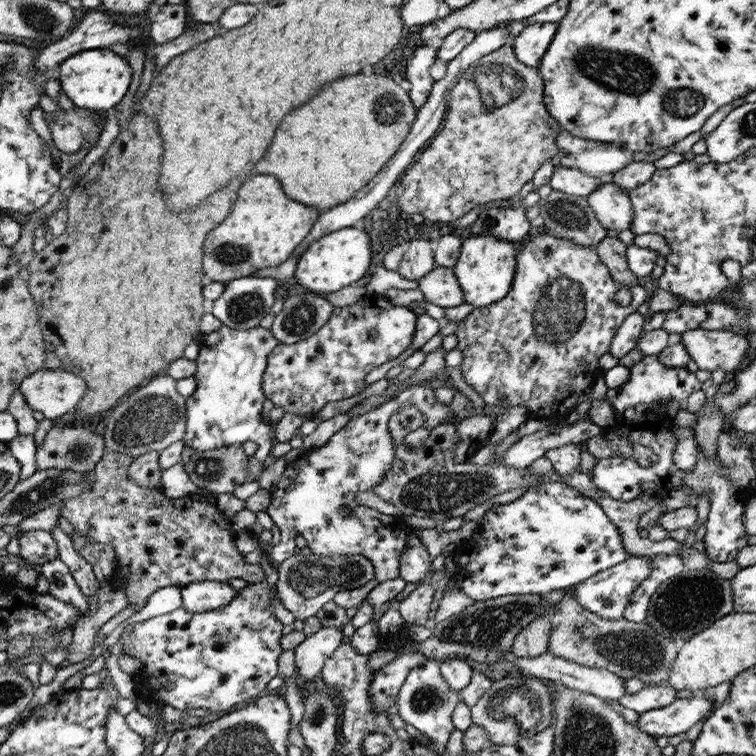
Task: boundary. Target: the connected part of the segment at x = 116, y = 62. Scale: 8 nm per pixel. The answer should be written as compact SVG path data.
M108 48L84 50L66 58L60 64L58 77L61 90L68 95L74 106L103 112L114 108L126 96L132 84L132 70L128 62Z

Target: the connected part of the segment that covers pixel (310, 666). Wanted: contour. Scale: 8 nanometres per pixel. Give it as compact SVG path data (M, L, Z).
M342 626L322 627L312 636L306 637L294 650L299 680L316 679L325 671L328 658L342 644L342 640Z

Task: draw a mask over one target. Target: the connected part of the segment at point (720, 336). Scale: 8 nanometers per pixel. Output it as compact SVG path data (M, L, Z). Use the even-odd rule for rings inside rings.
M687 330L679 336L678 342L686 347L699 369L713 371L720 368L728 378L740 368L752 346L745 336L727 330Z

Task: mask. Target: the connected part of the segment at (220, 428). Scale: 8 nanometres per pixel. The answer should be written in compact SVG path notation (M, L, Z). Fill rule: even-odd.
M221 325L218 330L202 335L199 341L199 355L196 358L197 387L186 399L186 429L183 440L185 447L193 447L194 453L214 450L222 446L241 446L252 441L258 445L256 456L260 460L270 459L271 450L276 445L275 432L262 421L262 406L266 395L262 391L262 376L266 370L268 354L276 348L276 337L266 328L258 325L250 330L236 330Z

